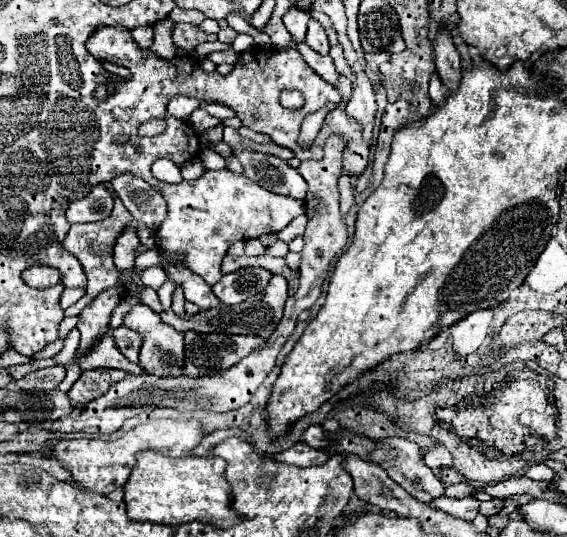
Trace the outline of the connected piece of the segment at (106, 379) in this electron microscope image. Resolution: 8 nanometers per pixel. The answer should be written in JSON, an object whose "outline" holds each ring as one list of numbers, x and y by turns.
{"outline":[[99,368,91,372,81,372,79,380,69,390,69,398,73,404,87,404,99,396,103,396,113,384,123,380,127,372,113,370,113,368]]}

